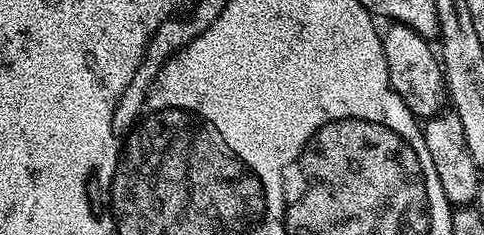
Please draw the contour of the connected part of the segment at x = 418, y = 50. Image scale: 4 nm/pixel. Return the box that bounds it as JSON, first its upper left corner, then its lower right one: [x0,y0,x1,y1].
[383,24,448,119]

